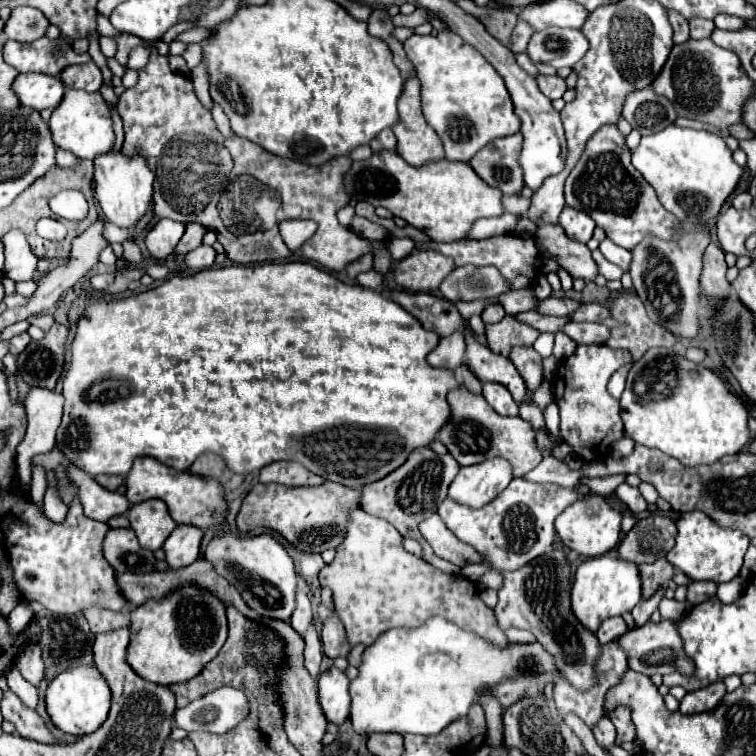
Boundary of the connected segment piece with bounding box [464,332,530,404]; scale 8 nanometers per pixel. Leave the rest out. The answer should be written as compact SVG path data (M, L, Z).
M470 332L466 334L466 340L468 340L466 342L468 348L466 348L464 362L470 366L470 370L482 382L492 380L492 382L498 382L498 384L506 386L518 404L522 400L530 400L530 394L524 386L524 380L520 378L518 370L514 368L514 364L508 358L502 358L502 356L490 352L488 346L476 342Z

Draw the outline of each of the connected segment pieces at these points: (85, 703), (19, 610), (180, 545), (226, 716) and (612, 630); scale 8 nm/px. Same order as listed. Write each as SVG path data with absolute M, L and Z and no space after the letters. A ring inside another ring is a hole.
M76 666L62 674L58 674L46 690L46 712L50 716L50 722L72 736L84 736L100 728L100 724L108 718L110 710L110 688L106 686L106 680L94 670L94 666Z
M16 606L12 612L10 612L10 616L8 616L8 626L10 626L10 630L16 634L16 630L24 630L26 626L28 626L28 622L32 620L32 616L34 616L34 612L32 612L32 608L26 608L26 606Z
M178 524L164 542L166 562L170 568L182 568L192 564L200 556L200 542L204 532L198 526Z
M218 688L186 708L176 710L176 726L188 732L202 730L210 734L224 734L236 728L250 712L248 696L238 688Z
M614 616L614 618L608 618L608 620L602 622L602 626L598 628L596 636L598 636L600 644L608 644L608 642L616 640L618 636L622 636L626 630L628 630L628 628L626 628L624 618L622 618L622 616Z

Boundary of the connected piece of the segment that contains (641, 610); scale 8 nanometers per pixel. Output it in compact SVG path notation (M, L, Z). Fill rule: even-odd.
M658 588L656 590L656 594L652 596L652 598L648 598L648 600L642 600L638 606L634 606L634 610L632 610L632 616L634 616L634 620L636 620L636 624L638 626L642 626L642 624L646 624L648 622L648 618L652 616L652 612L658 608L658 604L660 604L660 600L664 598L664 588Z

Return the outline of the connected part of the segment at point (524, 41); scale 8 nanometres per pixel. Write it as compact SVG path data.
M518 18L518 24L516 24L516 28L514 28L514 38L512 38L512 52L514 54L518 54L518 52L526 52L526 46L528 46L528 40L530 40L530 36L534 34L534 28L526 22L526 20L522 20L522 18Z

